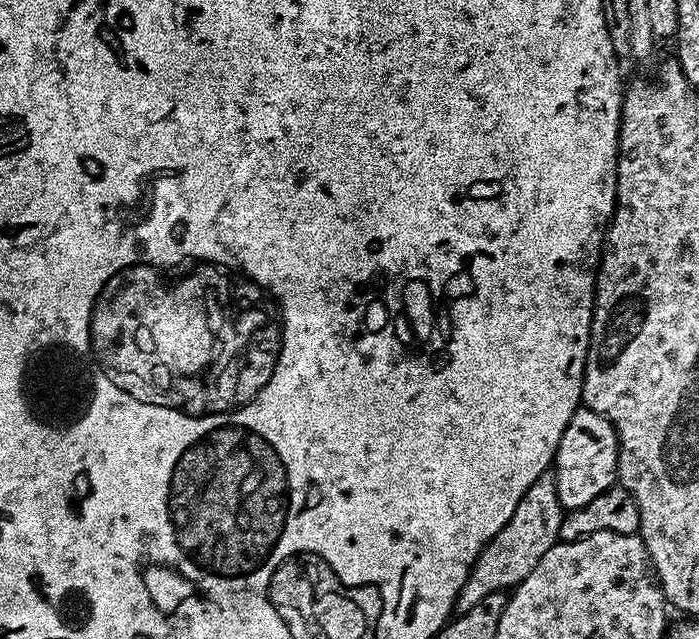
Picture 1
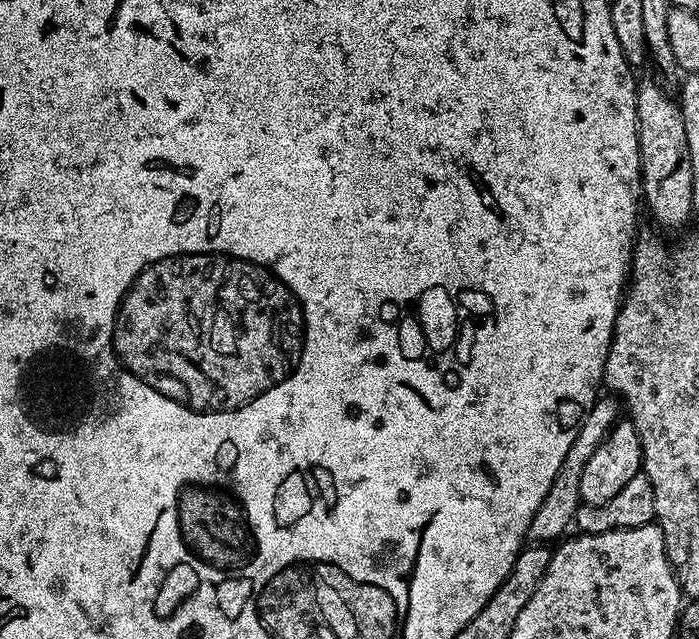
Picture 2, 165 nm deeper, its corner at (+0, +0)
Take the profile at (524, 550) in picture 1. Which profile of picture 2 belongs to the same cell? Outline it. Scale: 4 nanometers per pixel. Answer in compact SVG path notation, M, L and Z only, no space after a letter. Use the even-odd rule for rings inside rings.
M597 399L596 403L585 411L584 421L580 424L578 434L566 453L566 458L562 458L562 466L558 466L558 474L554 474L554 482L550 486L550 490L546 490L546 498L542 498L542 506L538 510L538 514L534 514L534 522L530 522L527 534L529 541L556 542L565 535L563 532L567 528L573 527L576 511L582 503L580 499L582 470L586 466L586 462L590 462L590 454L594 454L594 450L598 450L600 443L607 438L608 431L618 423L622 416L621 405L615 399L607 399Z

